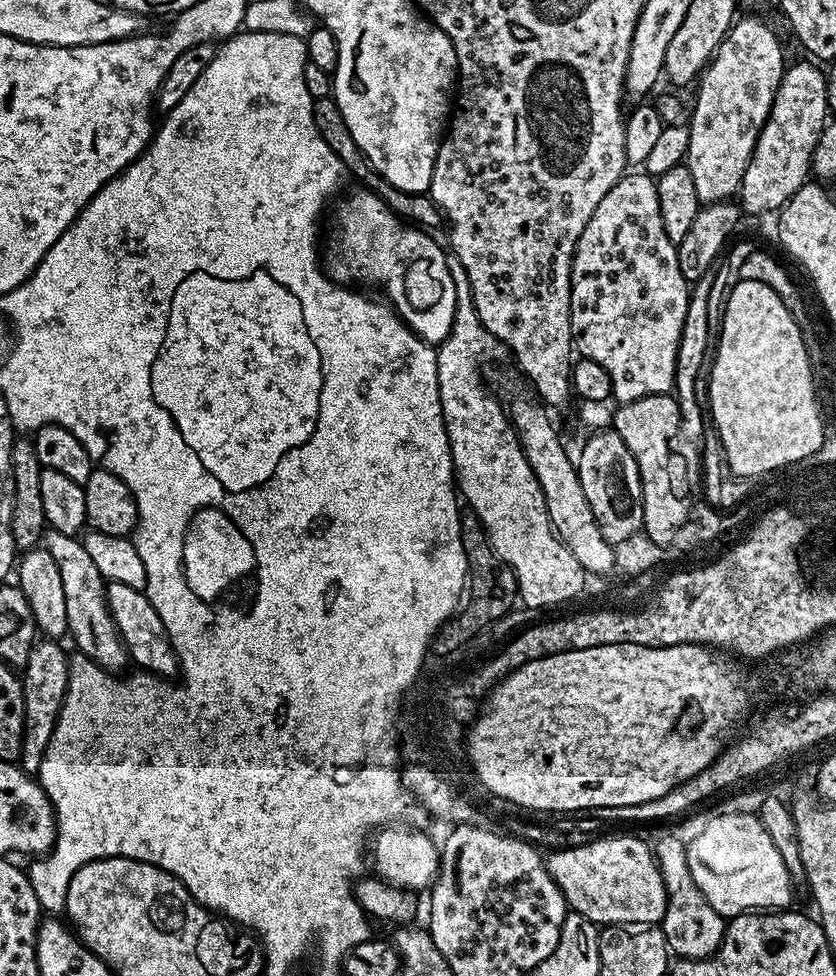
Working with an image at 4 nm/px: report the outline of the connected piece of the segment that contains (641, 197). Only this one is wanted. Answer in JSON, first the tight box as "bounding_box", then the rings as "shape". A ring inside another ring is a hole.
{"bounding_box":[570,170,690,405],"shape":[[[636,170],[631,174],[620,177],[620,181],[612,187],[598,202],[598,210],[590,214],[590,222],[586,222],[586,230],[582,230],[582,238],[578,238],[576,253],[572,259],[572,289],[570,290],[570,326],[572,327],[572,343],[575,351],[583,359],[598,362],[608,372],[608,377],[612,383],[611,399],[617,405],[626,402],[634,402],[638,398],[647,396],[663,396],[673,391],[676,382],[676,359],[678,358],[678,346],[680,345],[680,335],[682,326],[686,322],[686,310],[688,309],[688,293],[690,291],[689,281],[685,280],[682,270],[678,266],[678,254],[676,245],[670,242],[666,234],[666,226],[662,226],[662,210],[658,206],[658,190],[656,180]]]}

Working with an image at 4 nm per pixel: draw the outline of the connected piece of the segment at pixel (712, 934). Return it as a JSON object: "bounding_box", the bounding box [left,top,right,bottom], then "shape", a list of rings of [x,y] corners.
{"bounding_box":[654,836,726,960],"shape":[[[664,836],[654,844],[656,865],[666,886],[666,914],[662,927],[669,953],[675,954],[681,960],[705,960],[720,949],[726,920],[716,913],[710,902],[706,902],[694,878],[690,878],[690,866],[686,862],[687,849],[687,843],[676,836]]]}

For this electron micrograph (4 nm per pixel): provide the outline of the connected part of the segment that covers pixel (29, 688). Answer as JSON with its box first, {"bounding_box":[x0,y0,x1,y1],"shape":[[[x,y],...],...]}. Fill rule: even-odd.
{"bounding_box":[18,638,69,774],"shape":[[[40,638],[30,650],[30,658],[22,669],[24,733],[22,734],[22,750],[18,763],[23,772],[36,774],[39,773],[42,766],[46,746],[54,734],[54,726],[58,726],[58,714],[62,710],[62,702],[68,689],[69,659],[69,653],[64,653],[60,642],[52,638]]]}

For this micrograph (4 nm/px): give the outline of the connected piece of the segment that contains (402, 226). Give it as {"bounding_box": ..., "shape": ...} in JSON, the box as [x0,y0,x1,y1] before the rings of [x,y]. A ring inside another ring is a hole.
{"bounding_box":[322,191,456,346],"shape":[[[361,191],[345,200],[337,199],[336,209],[335,204],[331,209],[332,229],[328,241],[322,244],[323,271],[337,286],[388,284],[387,303],[421,340],[438,346],[454,326],[456,276],[449,253],[440,249],[432,237],[435,235],[409,226],[375,192]]]}

